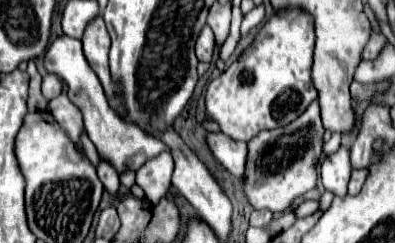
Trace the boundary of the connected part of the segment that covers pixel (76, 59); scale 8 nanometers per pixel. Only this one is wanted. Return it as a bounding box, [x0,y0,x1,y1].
[44,36,170,174]

